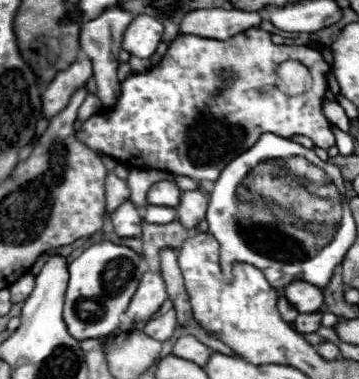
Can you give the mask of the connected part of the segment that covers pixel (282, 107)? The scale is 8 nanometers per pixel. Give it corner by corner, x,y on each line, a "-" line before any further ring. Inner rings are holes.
249,28
227,40
211,40
199,36
179,36
165,52
165,64
155,66
143,74
129,74
121,82
121,96
111,110
103,110
87,118
75,136
91,150
111,156
113,160
133,168
155,168
175,176
189,176
193,180
217,180
221,170
239,154
249,150
261,134
271,132
283,138
303,134
315,142
315,146
331,148
335,136
329,120
321,112
325,96
325,72
331,66
323,60
318,48
309,45
277,45
271,42
269,32
-
285,60
299,60
309,68
313,86
299,94
287,96
277,86
277,66

